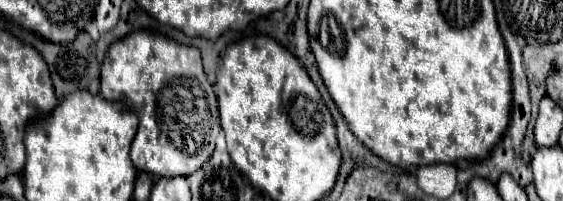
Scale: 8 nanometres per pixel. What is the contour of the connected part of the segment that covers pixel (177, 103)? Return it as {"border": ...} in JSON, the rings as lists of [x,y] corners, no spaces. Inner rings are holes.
{"border":[[[128,33],[110,45],[102,61],[100,93],[104,99],[112,102],[117,101],[119,93],[124,93],[138,111],[140,125],[130,149],[130,159],[138,171],[154,173],[158,177],[188,177],[208,161],[208,155],[212,155],[216,137],[220,133],[218,103],[214,89],[202,71],[200,51],[196,47],[178,45],[174,39],[168,39],[160,33]]]}

